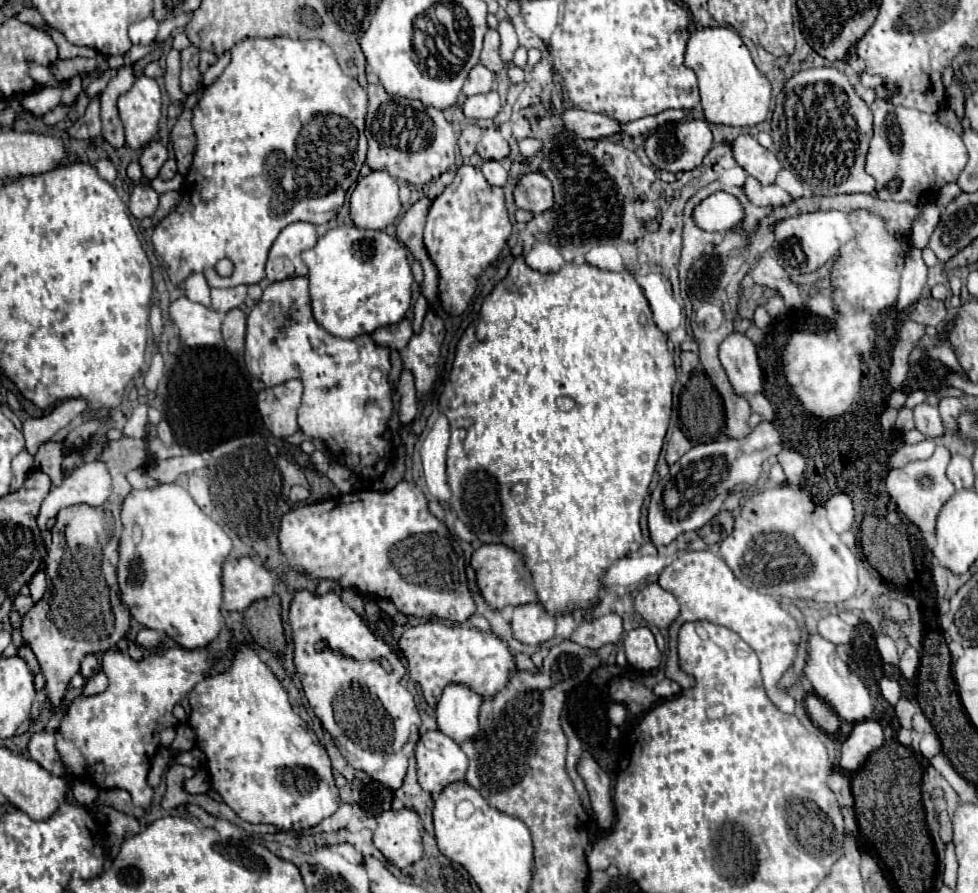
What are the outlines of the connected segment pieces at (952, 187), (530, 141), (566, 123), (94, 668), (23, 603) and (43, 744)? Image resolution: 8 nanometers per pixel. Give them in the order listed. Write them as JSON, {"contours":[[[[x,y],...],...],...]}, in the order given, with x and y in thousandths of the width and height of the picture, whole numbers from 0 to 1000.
{"contours":[[[[976,204],[966,206],[966,208],[962,211],[960,219],[958,219],[958,228],[960,228],[960,231],[968,231],[976,219],[981,219],[981,215],[983,215],[983,211],[981,211]]],[[[537,155],[537,157],[531,159],[531,168],[533,168],[535,175],[545,175],[545,172],[549,172],[553,166],[555,166],[555,159],[549,157],[549,155]]],[[[590,121],[578,123],[574,134],[576,134],[576,143],[586,148],[592,155],[610,157],[610,155],[621,155],[635,148],[635,139],[631,134],[621,132],[617,128],[590,123]]],[[[91,732],[91,735],[83,741],[83,755],[85,755],[87,759],[93,759],[97,753],[101,753],[101,739],[99,739],[99,735]]],[[[18,665],[14,670],[14,682],[21,689],[25,690],[31,681],[35,677],[35,674],[31,667]]],[[[46,820],[32,822],[30,833],[28,833],[28,842],[30,842],[30,849],[40,853],[50,865],[54,865],[58,869],[73,871],[73,867],[69,867],[64,856],[60,856],[60,847],[56,842],[56,824],[54,822],[46,822]]]]}

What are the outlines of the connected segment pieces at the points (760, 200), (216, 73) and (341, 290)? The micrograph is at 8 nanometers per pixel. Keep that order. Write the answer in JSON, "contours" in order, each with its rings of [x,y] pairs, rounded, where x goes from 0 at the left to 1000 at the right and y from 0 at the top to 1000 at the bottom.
{"contours":[[[[770,197],[764,199],[762,208],[760,208],[764,222],[774,228],[774,231],[805,231],[811,222],[807,215],[803,215],[801,211],[788,206],[788,208],[780,208],[776,202],[772,202]]],[[[228,60],[228,63],[224,63],[224,67],[208,83],[208,94],[218,94],[226,83],[228,83],[228,78],[232,76],[232,72],[234,72],[234,60]]],[[[359,253],[338,255],[332,264],[324,269],[324,273],[310,282],[310,293],[316,300],[316,329],[320,354],[328,367],[332,367],[338,376],[345,378],[367,378],[371,374],[379,374],[392,365],[406,363],[414,356],[420,345],[420,320],[422,305],[416,291],[416,278],[402,264],[390,258],[369,258]]]]}

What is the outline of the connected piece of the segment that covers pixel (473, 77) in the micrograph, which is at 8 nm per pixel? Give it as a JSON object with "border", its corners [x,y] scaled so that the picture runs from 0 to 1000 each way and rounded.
{"border":[[[488,72],[478,85],[478,92],[473,96],[473,105],[475,108],[498,105],[504,99],[506,99],[506,83],[502,78],[498,78],[494,72]]]}

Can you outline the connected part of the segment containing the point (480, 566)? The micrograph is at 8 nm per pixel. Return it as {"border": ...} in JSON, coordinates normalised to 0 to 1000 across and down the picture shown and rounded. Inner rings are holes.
{"border":[[[494,609],[484,618],[482,634],[488,643],[490,663],[504,683],[514,683],[516,679],[533,679],[533,676],[549,674],[543,643],[537,636],[535,625],[527,616],[522,616],[514,609]]]}

